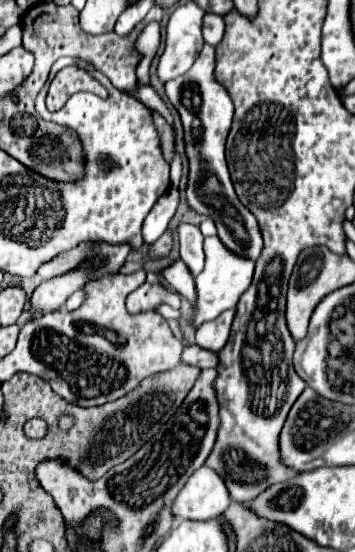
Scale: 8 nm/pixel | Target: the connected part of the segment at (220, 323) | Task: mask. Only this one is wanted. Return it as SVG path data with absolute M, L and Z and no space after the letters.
M236 308L226 310L218 318L214 318L212 322L204 322L204 326L198 326L196 344L202 348L208 348L208 350L214 350L214 352L222 350L224 344L228 342L234 316L236 316Z

